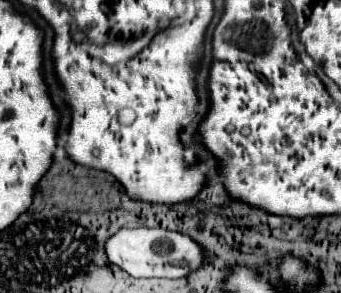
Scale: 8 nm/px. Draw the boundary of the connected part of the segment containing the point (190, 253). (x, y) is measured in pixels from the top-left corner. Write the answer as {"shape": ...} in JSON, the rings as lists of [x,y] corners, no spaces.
{"shape":[[[120,229],[106,239],[106,257],[112,265],[122,267],[132,277],[186,277],[188,271],[202,263],[202,247],[182,233],[168,229]]]}

